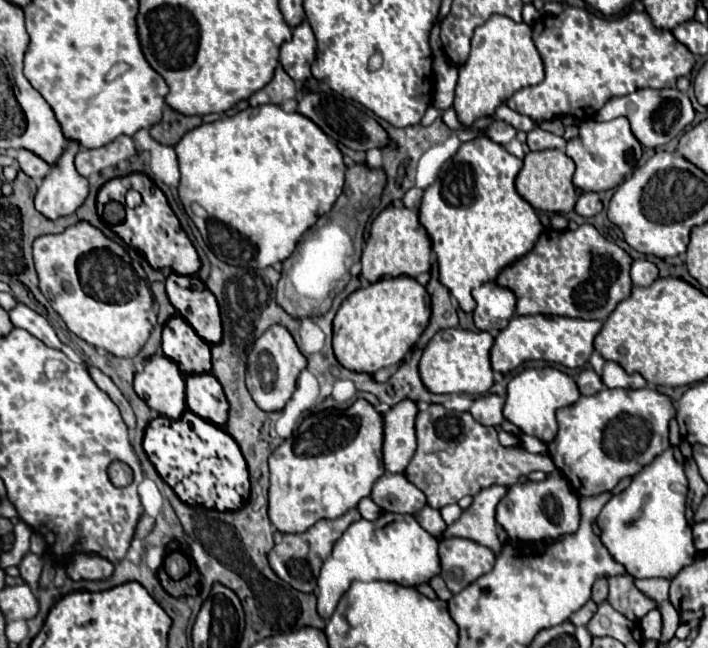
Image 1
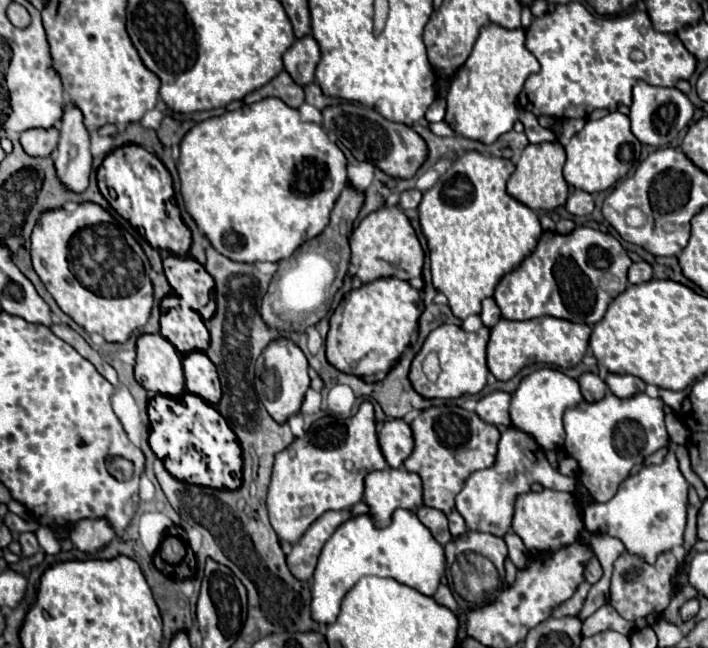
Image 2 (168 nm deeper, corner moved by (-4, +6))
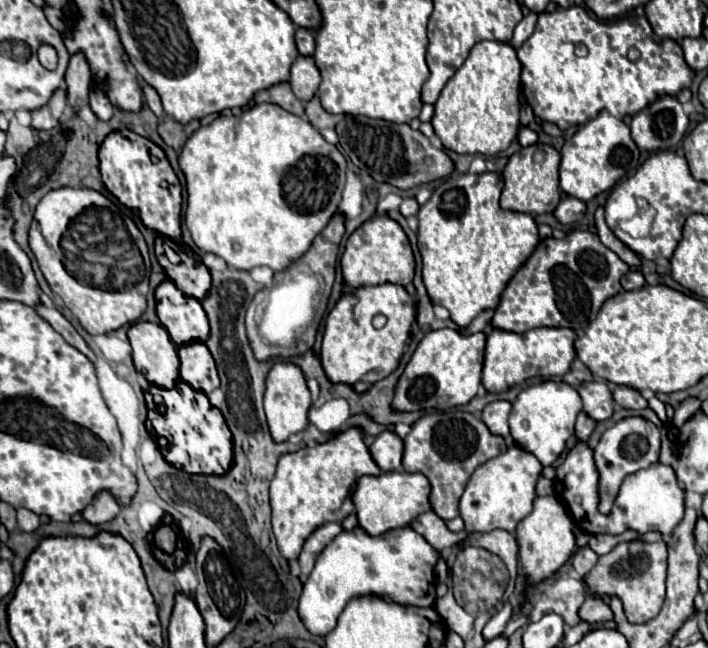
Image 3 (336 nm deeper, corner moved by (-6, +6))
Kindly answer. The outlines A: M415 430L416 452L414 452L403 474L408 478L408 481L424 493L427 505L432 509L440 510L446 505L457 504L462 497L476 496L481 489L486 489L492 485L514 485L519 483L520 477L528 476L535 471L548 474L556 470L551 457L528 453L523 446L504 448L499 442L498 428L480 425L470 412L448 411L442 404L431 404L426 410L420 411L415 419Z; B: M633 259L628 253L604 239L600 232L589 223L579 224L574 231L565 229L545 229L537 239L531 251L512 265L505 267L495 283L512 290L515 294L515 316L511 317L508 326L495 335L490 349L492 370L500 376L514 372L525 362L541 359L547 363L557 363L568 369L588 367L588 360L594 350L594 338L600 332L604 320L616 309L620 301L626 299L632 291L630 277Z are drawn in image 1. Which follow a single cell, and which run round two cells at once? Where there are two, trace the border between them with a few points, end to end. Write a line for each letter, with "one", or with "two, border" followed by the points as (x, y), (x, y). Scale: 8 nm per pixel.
A: one
B: two, border (515, 316), (539, 313), (596, 319), (602, 322)

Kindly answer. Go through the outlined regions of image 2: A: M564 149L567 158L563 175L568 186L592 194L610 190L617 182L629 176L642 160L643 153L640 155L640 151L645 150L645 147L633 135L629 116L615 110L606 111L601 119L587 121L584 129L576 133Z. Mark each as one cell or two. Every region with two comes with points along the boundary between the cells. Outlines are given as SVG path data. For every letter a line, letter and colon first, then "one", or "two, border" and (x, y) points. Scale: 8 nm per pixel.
A: one

